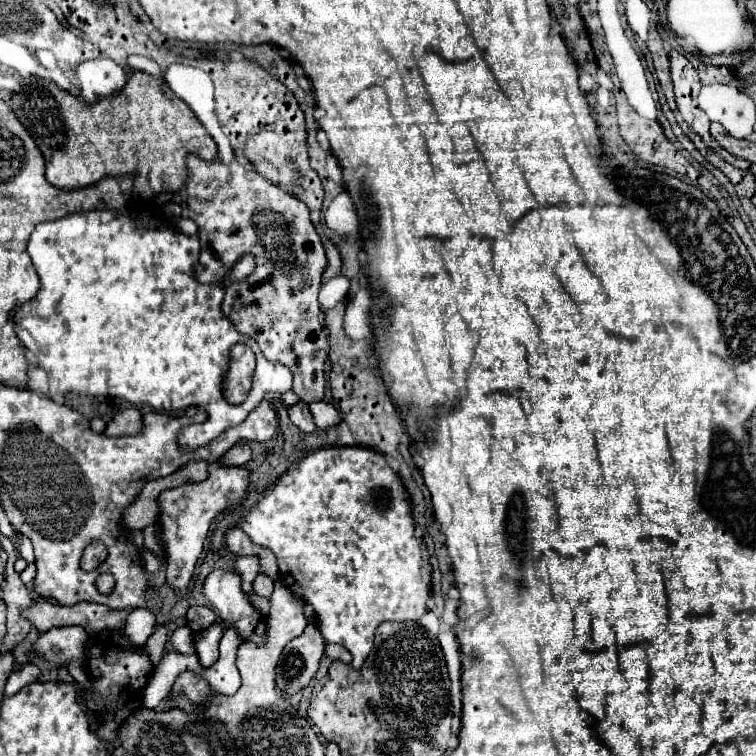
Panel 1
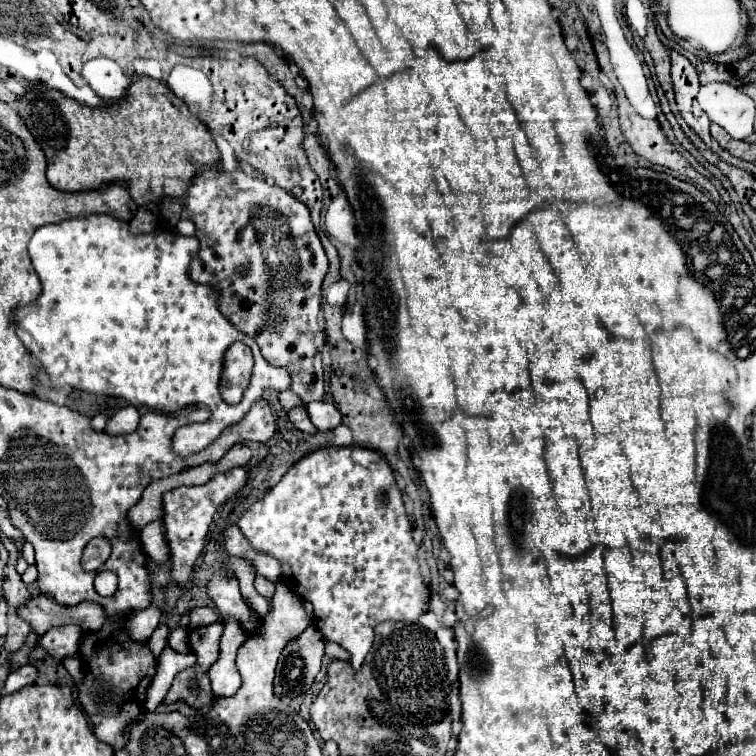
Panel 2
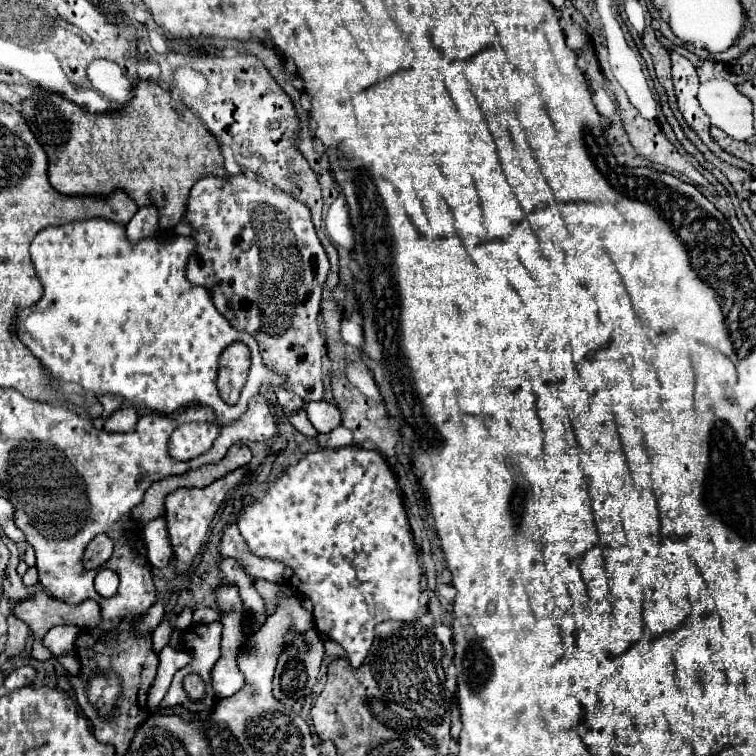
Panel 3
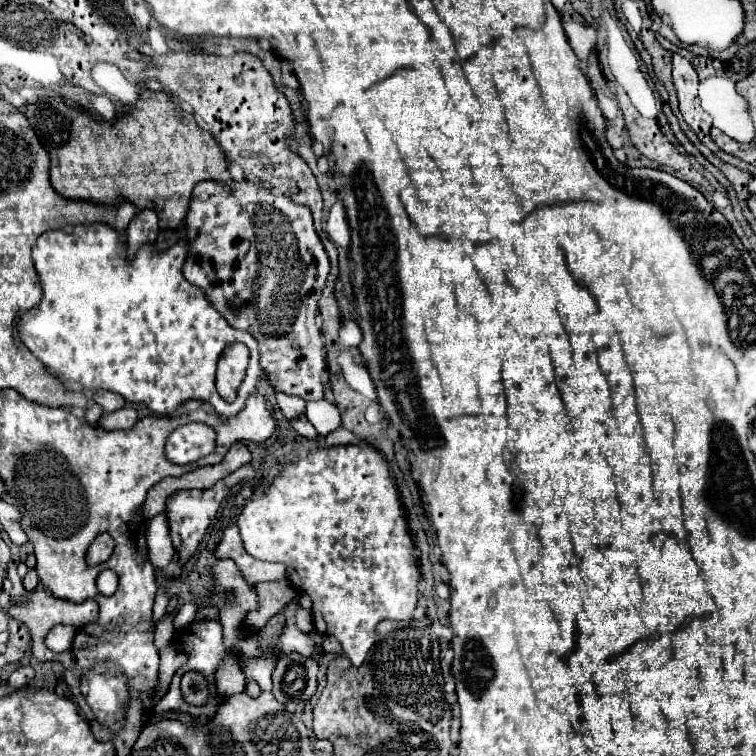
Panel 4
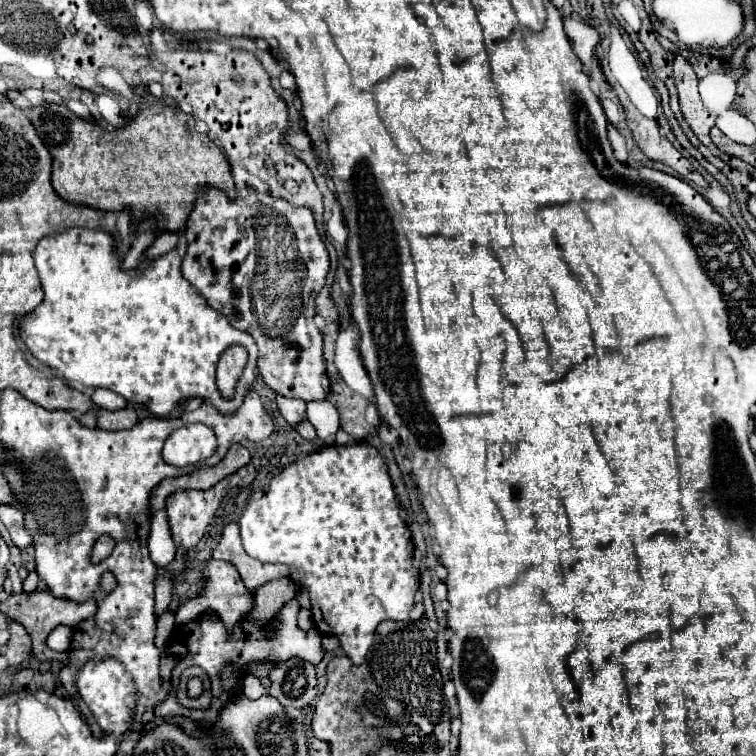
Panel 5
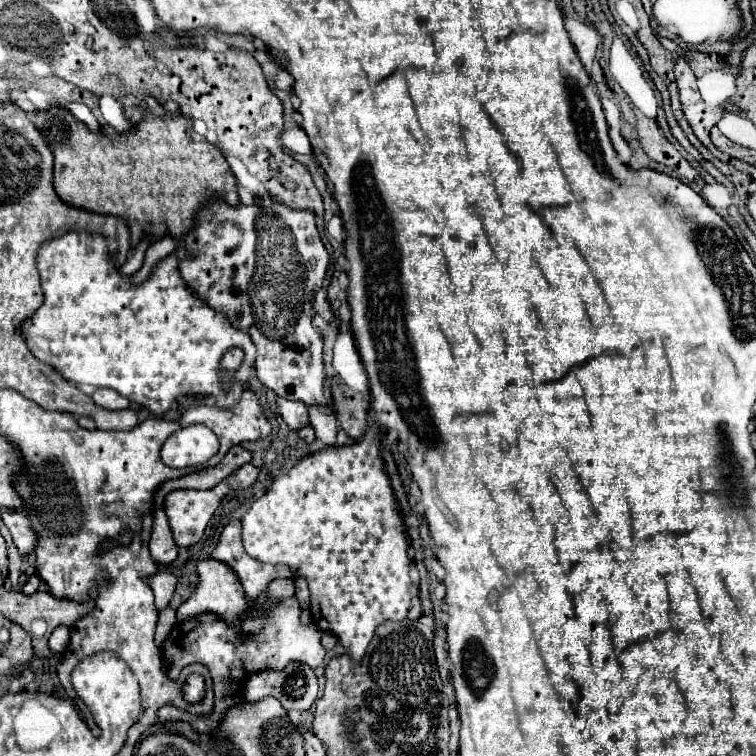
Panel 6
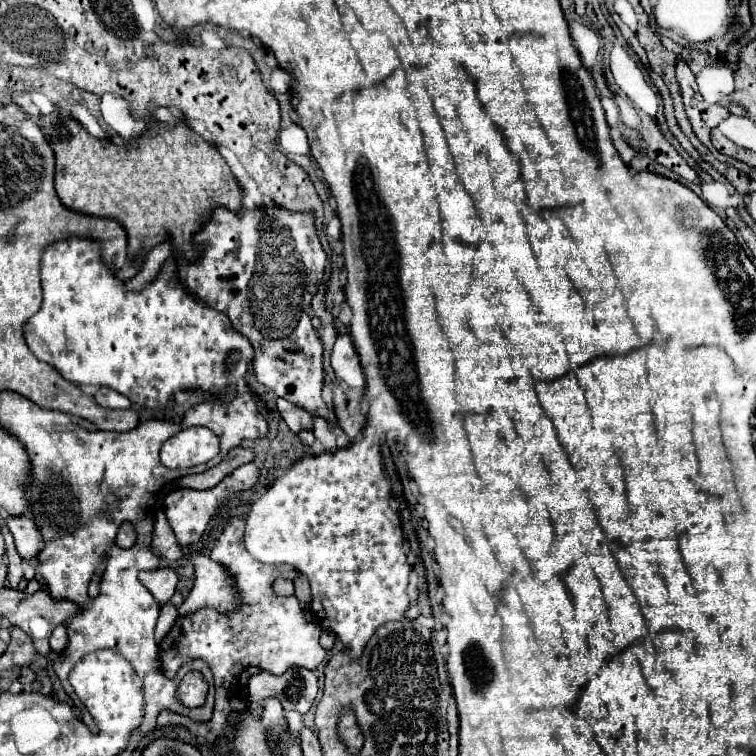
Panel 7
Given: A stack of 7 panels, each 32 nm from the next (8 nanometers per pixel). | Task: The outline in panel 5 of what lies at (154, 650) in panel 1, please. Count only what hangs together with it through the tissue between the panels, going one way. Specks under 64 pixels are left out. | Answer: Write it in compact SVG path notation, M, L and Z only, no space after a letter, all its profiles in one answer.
M164 612L160 618L158 618L158 624L156 624L156 648L164 648L168 644L168 638L172 636L174 632L174 614L172 612Z

